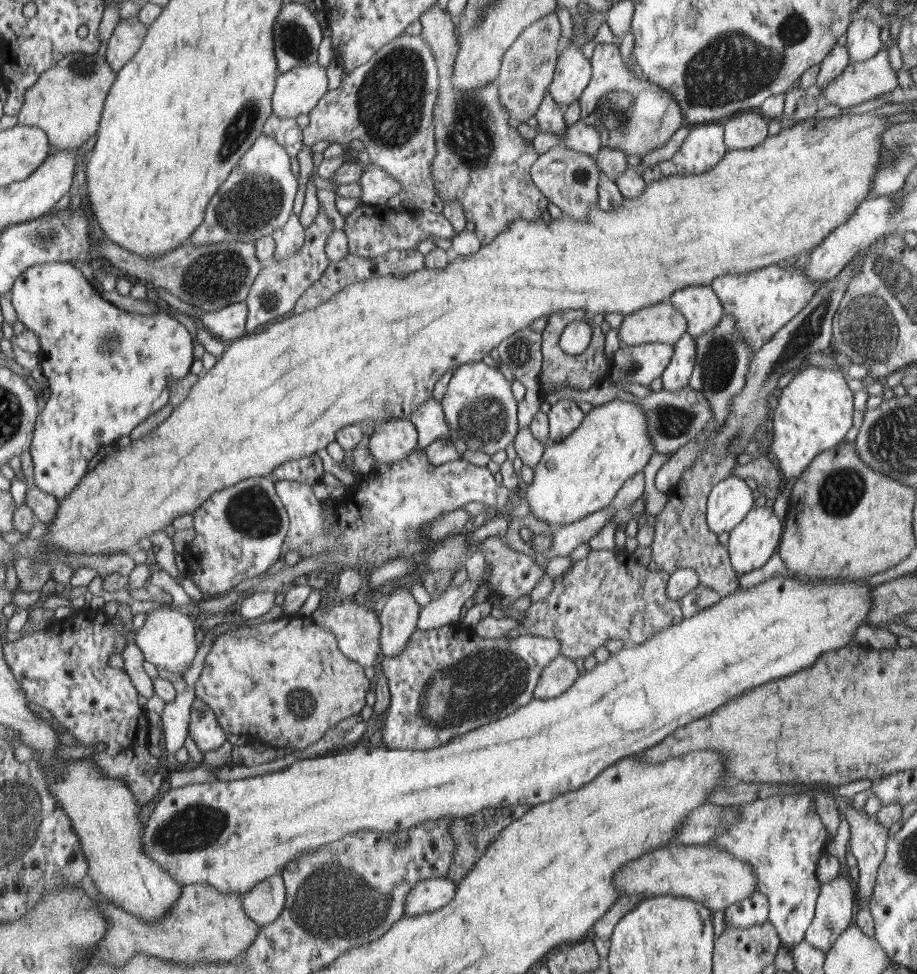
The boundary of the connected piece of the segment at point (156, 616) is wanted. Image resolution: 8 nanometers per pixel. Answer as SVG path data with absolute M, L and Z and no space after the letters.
M177 607L159 608L148 613L143 626L134 633L134 642L143 652L145 660L155 664L160 670L168 670L172 674L183 674L191 668L192 658L196 656L198 644L194 636L194 624Z

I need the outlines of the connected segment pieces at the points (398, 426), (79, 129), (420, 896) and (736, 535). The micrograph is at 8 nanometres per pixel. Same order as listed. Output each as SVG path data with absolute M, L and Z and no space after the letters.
M408 419L378 422L369 438L369 451L376 462L393 463L405 459L419 446L419 430Z
M70 53L51 70L43 72L38 82L24 92L23 108L15 118L20 125L44 129L53 148L50 156L54 149L79 148L98 132L108 91L117 78L115 69L108 63L108 55Z
M448 877L423 880L408 892L405 914L419 915L447 906L455 898L457 886Z
M761 501L743 523L729 532L732 568L740 575L762 568L779 548L780 536L782 520Z

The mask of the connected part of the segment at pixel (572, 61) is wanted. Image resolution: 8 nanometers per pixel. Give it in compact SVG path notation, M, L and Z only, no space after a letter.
M563 46L558 51L556 68L550 82L549 92L563 107L578 102L594 74L591 60L583 54L582 48Z

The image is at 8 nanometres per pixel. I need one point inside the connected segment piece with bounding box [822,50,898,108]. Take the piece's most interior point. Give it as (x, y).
(862, 81)

